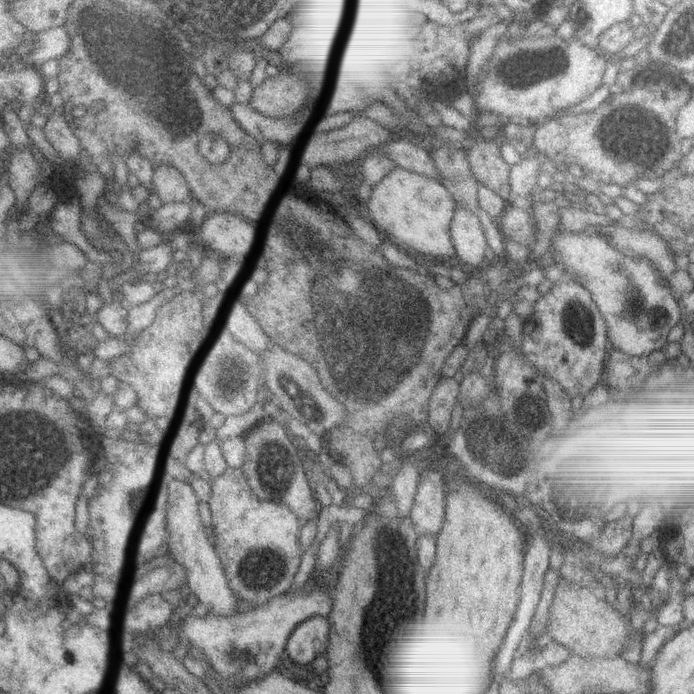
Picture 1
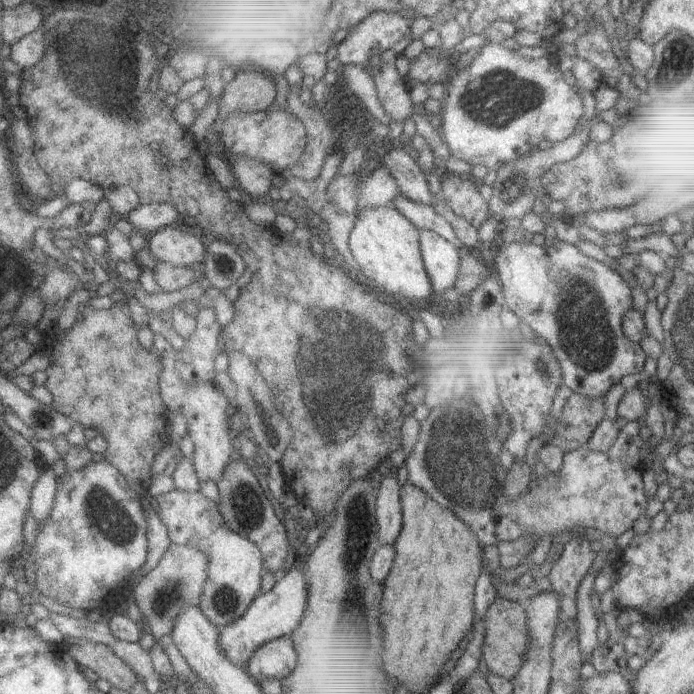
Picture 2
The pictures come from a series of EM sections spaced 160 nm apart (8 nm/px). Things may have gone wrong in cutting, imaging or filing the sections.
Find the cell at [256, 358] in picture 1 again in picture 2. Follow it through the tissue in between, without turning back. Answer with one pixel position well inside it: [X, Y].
[204, 406]

